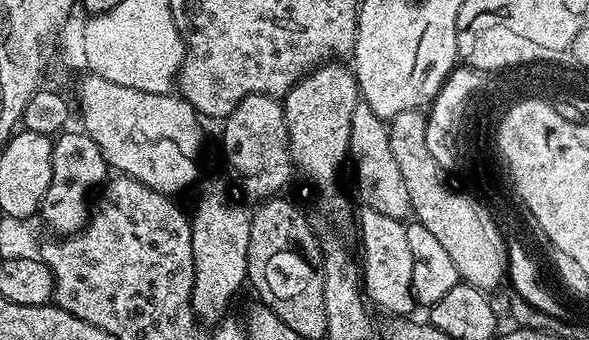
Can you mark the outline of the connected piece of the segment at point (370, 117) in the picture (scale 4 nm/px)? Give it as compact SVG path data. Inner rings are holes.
M363 102L354 106L354 114L350 118L348 154L351 163L356 163L356 188L364 199L363 203L378 210L378 214L404 220L412 211L410 194L406 194L402 170L398 170L398 162L394 162L394 154L390 151L388 124L382 118L378 118L378 114L374 114L374 110L370 110L370 106Z

